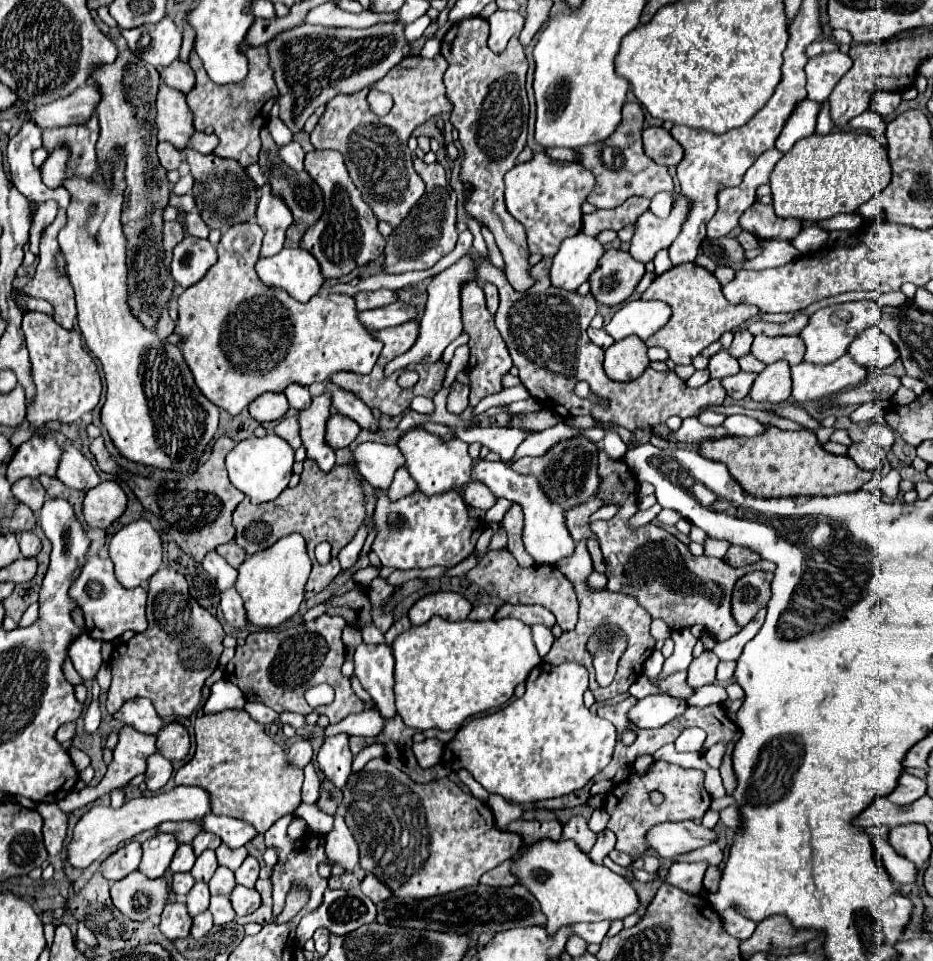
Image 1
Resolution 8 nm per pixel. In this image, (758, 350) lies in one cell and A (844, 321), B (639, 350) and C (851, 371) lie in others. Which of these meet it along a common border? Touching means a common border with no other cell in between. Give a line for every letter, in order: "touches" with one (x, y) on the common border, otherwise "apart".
A: touches (804, 344)
B: apart
C: touches (797, 362)

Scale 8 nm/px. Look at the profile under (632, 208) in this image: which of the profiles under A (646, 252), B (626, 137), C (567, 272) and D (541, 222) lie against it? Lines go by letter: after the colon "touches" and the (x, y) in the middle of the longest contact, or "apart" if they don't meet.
A: touches (639, 214)
B: touches (623, 202)
C: touches (587, 234)
D: touches (581, 223)

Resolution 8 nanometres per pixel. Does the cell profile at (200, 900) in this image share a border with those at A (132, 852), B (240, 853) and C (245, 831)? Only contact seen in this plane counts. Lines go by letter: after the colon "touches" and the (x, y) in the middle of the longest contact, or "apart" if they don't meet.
A: apart
B: apart
C: apart

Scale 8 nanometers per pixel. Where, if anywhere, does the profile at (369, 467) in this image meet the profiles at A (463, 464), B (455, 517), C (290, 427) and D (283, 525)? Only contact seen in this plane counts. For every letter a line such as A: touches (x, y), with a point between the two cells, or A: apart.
A: touches (401, 453)
B: touches (381, 488)
C: apart
D: touches (354, 470)

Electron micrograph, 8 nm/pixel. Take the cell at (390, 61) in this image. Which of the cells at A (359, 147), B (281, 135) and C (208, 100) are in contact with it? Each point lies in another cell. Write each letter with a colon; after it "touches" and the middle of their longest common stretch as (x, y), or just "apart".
A: touches (347, 93)
B: touches (286, 126)
C: touches (270, 66)

